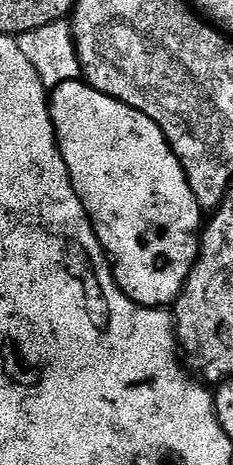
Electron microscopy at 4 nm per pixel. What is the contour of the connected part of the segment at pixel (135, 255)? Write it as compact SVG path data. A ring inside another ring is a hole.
M81 79L64 82L59 88L53 89L49 102L50 117L54 120L54 133L58 135L58 149L68 166L70 181L88 214L91 226L94 227L96 238L100 242L107 260L110 261L110 271L114 274L114 281L118 284L119 290L131 302L140 304L143 308L161 308L173 305L178 295L182 293L182 287L186 285L186 280L198 257L199 233L204 227L204 209L196 202L196 194L192 194L192 186L188 186L188 178L184 174L176 154L170 148L170 144L164 138L160 126L156 126L156 122L152 122L152 118L148 118L140 110L136 110L108 94L100 94L100 90L96 90Z

